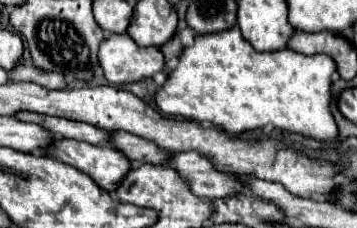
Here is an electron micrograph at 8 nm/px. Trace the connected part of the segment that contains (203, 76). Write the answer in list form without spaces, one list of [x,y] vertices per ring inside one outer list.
[[[235,25],[229,31],[197,35],[195,43],[181,51],[177,69],[173,69],[167,75],[165,85],[157,89],[155,103],[167,115],[181,115],[199,123],[213,123],[231,135],[273,125],[275,129],[333,141],[337,139],[337,125],[333,123],[333,115],[329,111],[331,73],[335,73],[335,63],[329,55],[299,55],[291,49],[259,53],[253,51],[249,41],[241,37],[239,27]]]

